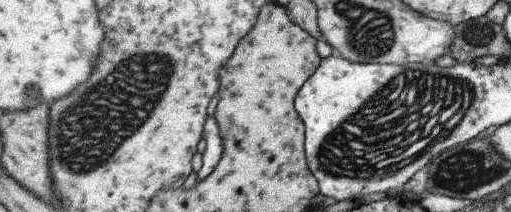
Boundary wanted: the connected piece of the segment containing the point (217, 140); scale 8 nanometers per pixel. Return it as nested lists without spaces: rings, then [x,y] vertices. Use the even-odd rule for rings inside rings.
[[[207,115],[203,139],[205,140],[205,149],[201,153],[201,167],[196,173],[196,182],[207,180],[213,174],[213,171],[218,167],[223,152],[225,152],[225,148],[223,148],[224,140],[220,135],[220,128],[215,116]]]

